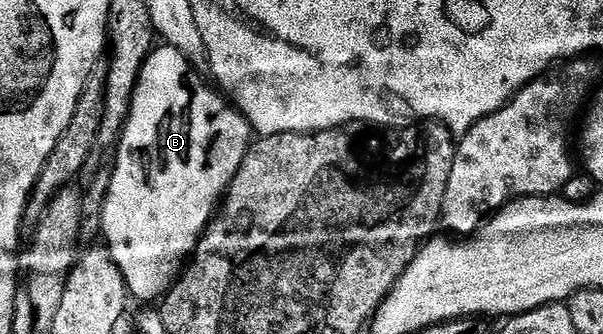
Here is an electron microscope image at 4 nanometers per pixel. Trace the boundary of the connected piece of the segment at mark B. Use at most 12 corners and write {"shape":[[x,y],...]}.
{"shape":[[178,48],[145,59],[101,230],[172,288],[251,143]]}

